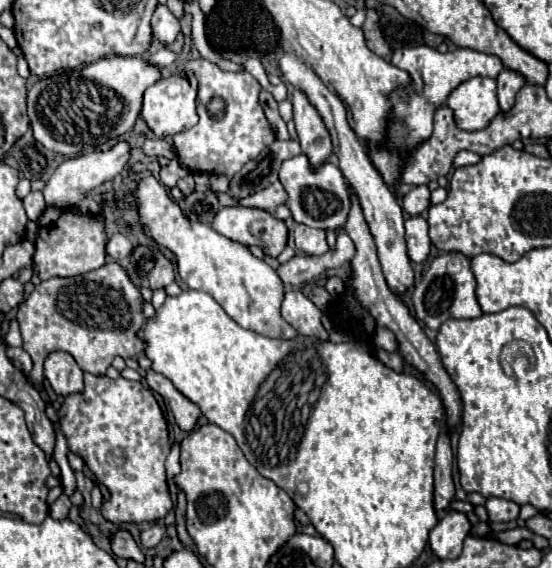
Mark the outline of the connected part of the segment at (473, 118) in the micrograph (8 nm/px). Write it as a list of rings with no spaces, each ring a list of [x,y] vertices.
[[[476,76],[454,88],[446,100],[456,114],[456,122],[464,130],[486,128],[500,112],[496,98],[496,82],[492,78]]]

